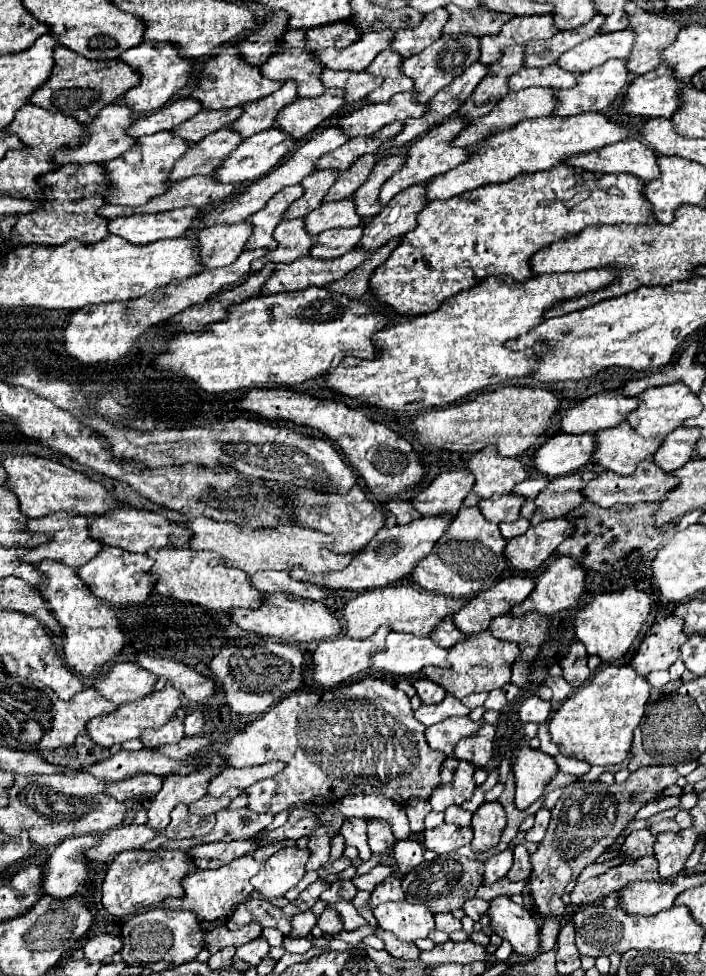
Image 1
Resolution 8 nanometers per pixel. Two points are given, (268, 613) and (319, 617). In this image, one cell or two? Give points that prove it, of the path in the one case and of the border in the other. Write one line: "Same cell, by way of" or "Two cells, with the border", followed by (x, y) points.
Same cell, by way of (284, 624)

